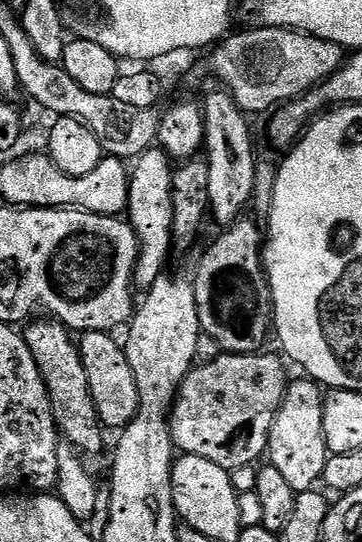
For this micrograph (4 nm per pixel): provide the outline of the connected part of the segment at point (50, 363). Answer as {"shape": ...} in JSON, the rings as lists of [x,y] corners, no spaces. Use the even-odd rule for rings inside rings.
{"shape":[[[54,318],[32,319],[26,328],[27,332],[24,331],[22,337],[29,346],[45,382],[51,413],[60,437],[80,454],[97,455],[103,448],[105,429],[99,423],[97,406],[93,406],[93,394],[89,394],[89,374],[85,374],[76,337],[70,328]]]}

